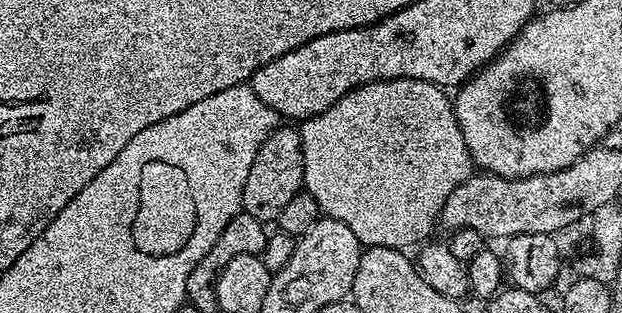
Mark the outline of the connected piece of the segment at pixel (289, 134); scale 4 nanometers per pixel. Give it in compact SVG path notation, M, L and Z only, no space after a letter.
M295 127L275 128L254 154L254 166L246 174L246 186L242 190L240 203L243 211L265 222L279 221L286 202L294 198L304 187L304 151L299 131Z

